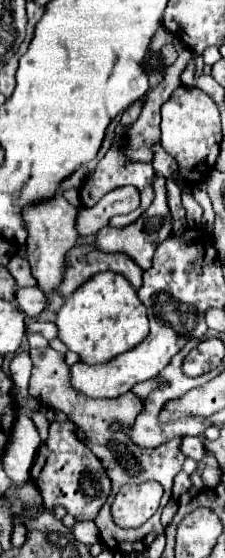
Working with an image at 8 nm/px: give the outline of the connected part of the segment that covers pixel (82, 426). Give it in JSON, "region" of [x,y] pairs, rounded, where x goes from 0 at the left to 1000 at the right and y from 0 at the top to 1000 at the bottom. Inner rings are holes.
{"region":[[[147,624],[138,645],[147,645],[147,663],[138,663],[138,681],[129,681],[129,706],[156,717],[191,720],[200,728],[271,735],[342,760],[342,767],[378,781],[378,799],[449,824],[458,839],[484,846],[484,860],[502,867],[493,889],[547,867],[627,867],[627,864],[698,860],[724,871],[724,892],[716,892],[716,910],[724,910],[760,892],[769,857],[804,842],[813,824],[822,824],[822,817],[796,806],[804,789],[796,785],[760,789],[751,796],[716,796],[680,806],[644,806],[609,799],[556,771],[591,763],[600,746],[627,738],[627,713],[609,713],[582,703],[529,713],[493,713],[493,717],[413,717],[413,713],[369,710],[360,703],[307,692],[307,656],[289,652],[280,634],[236,624],[182,624],[182,627]],[[502,760],[529,760],[556,771],[502,771],[493,767]]]}

